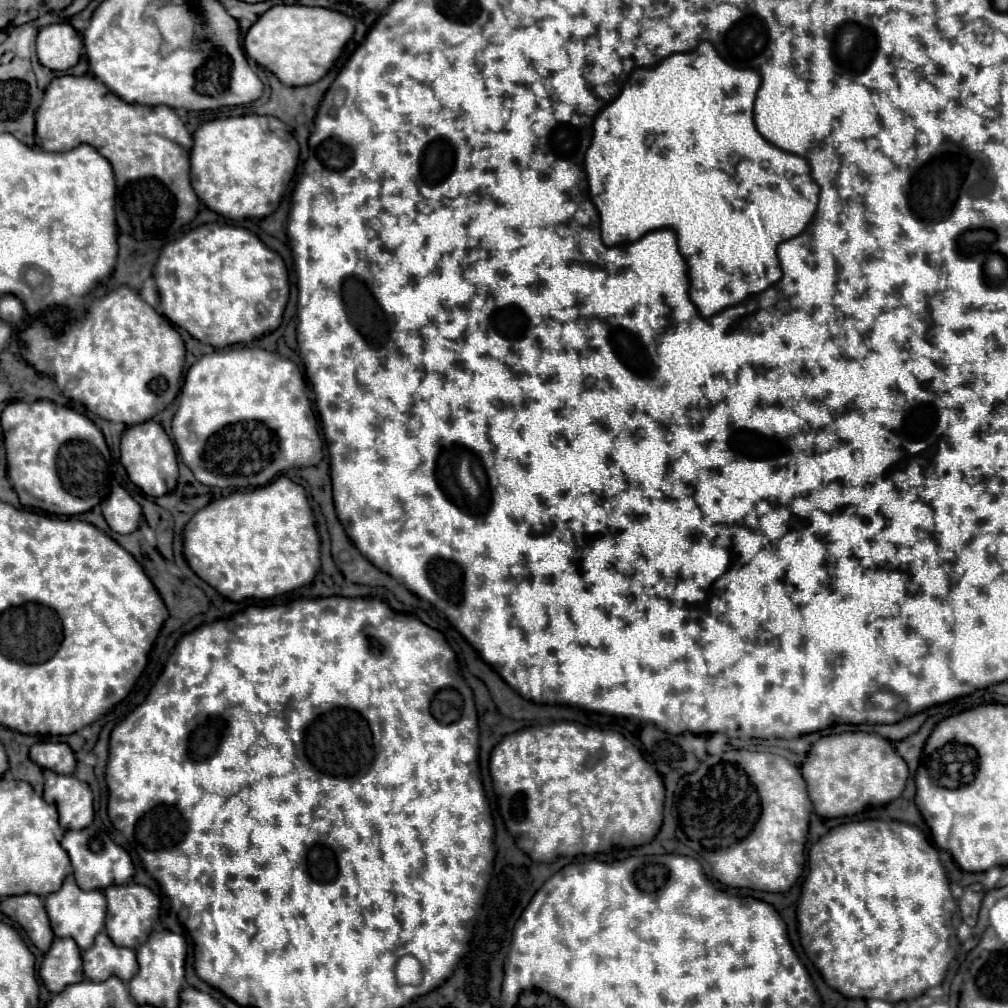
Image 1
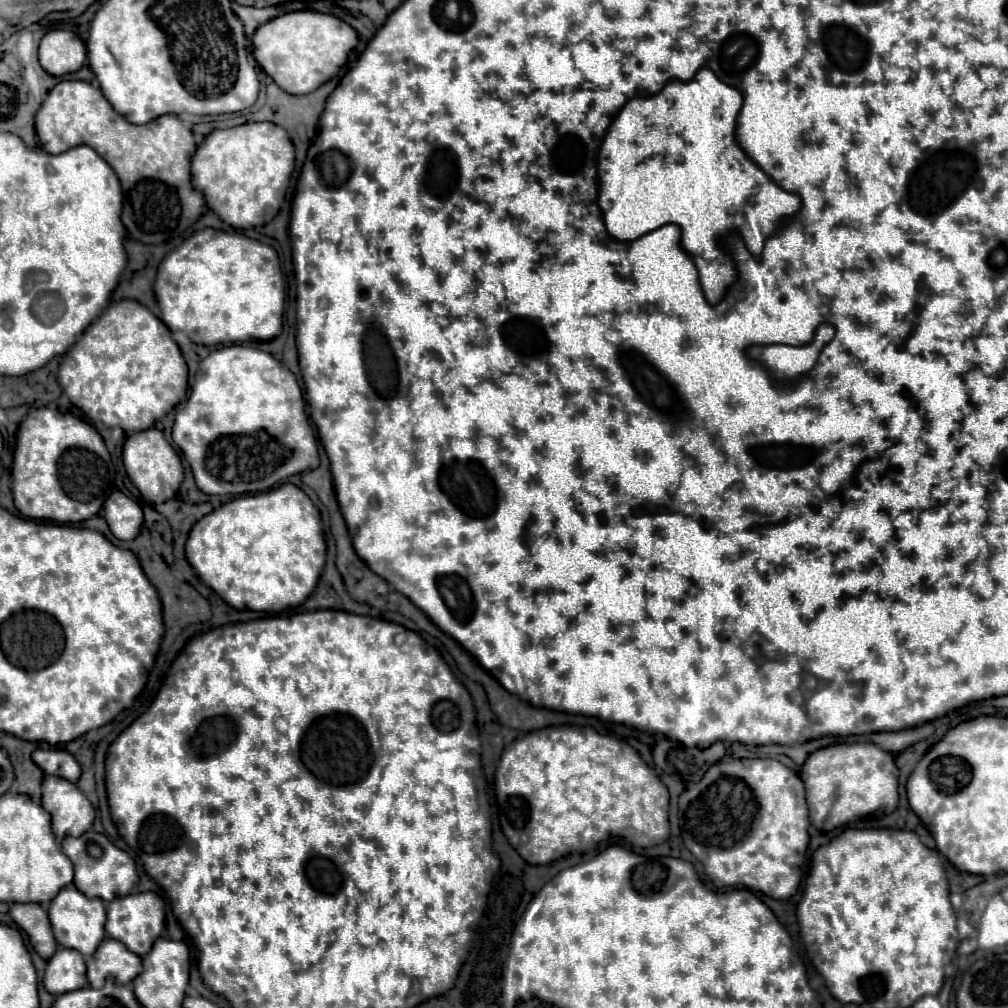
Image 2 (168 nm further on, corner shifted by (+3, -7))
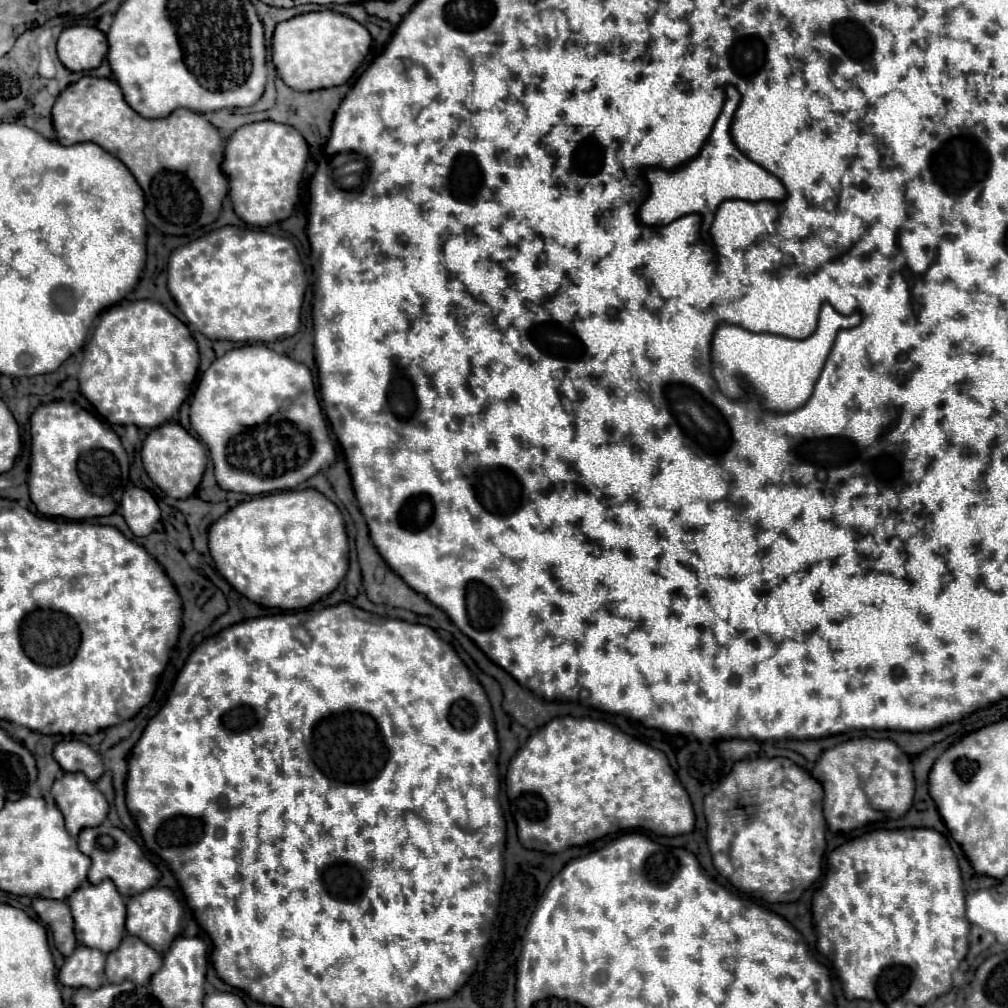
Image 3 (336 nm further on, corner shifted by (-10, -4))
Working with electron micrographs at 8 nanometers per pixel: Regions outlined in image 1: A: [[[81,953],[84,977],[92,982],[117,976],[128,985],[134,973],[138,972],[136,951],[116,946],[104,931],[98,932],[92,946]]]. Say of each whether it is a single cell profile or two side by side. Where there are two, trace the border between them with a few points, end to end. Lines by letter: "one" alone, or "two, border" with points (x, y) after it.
A: one

